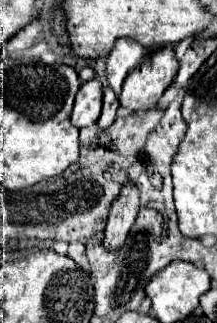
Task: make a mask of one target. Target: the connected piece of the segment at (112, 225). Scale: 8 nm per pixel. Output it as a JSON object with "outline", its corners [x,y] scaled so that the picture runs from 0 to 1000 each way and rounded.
{"outline":[[[585,563],[558,582],[548,613],[512,632],[512,650],[502,650],[484,743],[475,743],[475,755],[502,780],[530,780],[576,755],[585,724],[594,724],[613,687],[622,687],[631,650],[641,650],[631,582],[613,576],[613,563]]]}

